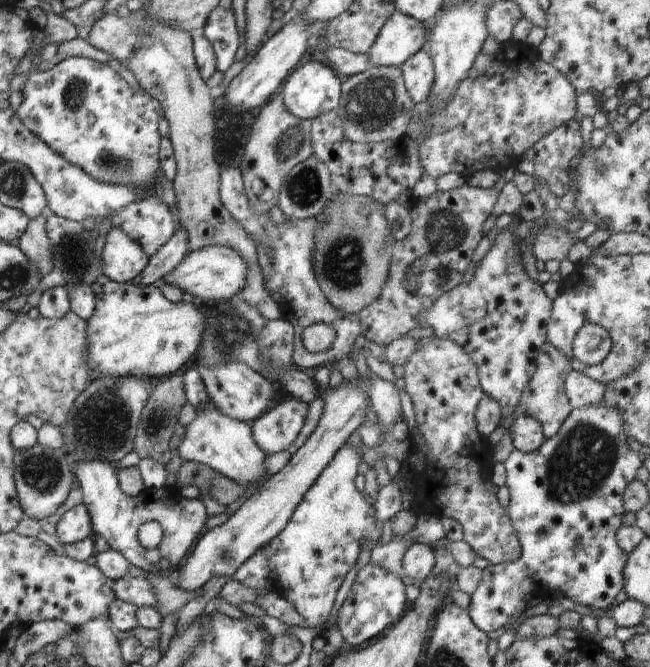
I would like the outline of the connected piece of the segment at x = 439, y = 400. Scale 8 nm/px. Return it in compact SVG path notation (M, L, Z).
M433 336L433 337L422 338L418 342L419 342L418 350L415 350L411 354L411 357L408 359L408 362L403 366L404 367L403 378L405 380L405 391L408 393L408 396L410 396L410 398L412 399L412 402L414 403L416 422L418 424L418 429L420 430L420 434L422 434L422 438L424 438L424 442L426 442L426 446L428 446L429 454L425 455L425 453L423 453L421 451L419 452L418 449L416 448L415 444L413 443L411 437L408 435L408 440L410 440L410 442L413 444L413 448L411 450L413 452L419 453L421 461L423 462L423 470L420 472L420 474L416 475L416 480L414 481L413 486L410 490L410 497L412 497L416 500L417 506L421 512L420 514L428 513L428 514L438 515L440 518L454 518L454 520L458 520L458 522L460 522L460 526L462 526L463 539L466 541L466 544L469 544L473 548L474 552L476 552L476 554L478 556L485 558L486 560L488 560L488 562L491 562L492 564L495 564L495 565L497 565L498 563L509 563L509 562L515 561L517 558L520 558L520 555L521 555L521 548L520 548L520 543L519 543L519 539L518 539L520 534L518 534L513 529L512 523L510 522L510 517L508 516L508 513L507 513L507 508L503 508L502 506L500 506L500 504L498 503L498 500L496 499L496 495L494 495L486 490L486 484L489 484L490 482L492 482L490 480L490 476L491 476L492 466L493 466L494 462L491 461L492 447L489 446L486 438L483 438L482 436L480 436L480 434L478 434L478 429L477 429L476 421L475 421L475 412L476 412L476 407L477 407L478 401L484 396L484 392L483 392L482 387L480 386L480 383L479 383L479 376L478 376L476 363L472 360L472 357L464 350L464 348L462 348L459 344L452 342L451 340L440 339L436 336Z

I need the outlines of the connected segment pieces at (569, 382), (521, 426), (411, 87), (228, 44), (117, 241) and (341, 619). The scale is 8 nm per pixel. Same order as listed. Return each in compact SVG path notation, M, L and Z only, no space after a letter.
M570 371L567 374L564 388L573 409L604 402L605 386L601 382L588 378L584 373Z
M530 415L514 416L508 432L515 448L523 453L536 450L546 440L540 423Z
M426 49L409 56L400 68L406 90L415 104L428 99L435 79L435 72L433 60Z
M218 5L208 15L202 30L211 42L217 60L217 70L226 72L234 63L234 55L240 46L233 8L225 9Z
M113 227L101 253L102 274L117 283L132 283L148 264L149 256L123 230Z
M371 562L358 571L349 595L338 613L338 628L343 639L352 646L360 646L376 636L382 636L408 610L405 585L391 572Z

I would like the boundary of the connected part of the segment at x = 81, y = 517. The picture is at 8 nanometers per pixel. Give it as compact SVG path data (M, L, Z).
M80 503L67 510L56 525L56 536L64 544L72 544L84 540L93 534L91 518L86 505Z

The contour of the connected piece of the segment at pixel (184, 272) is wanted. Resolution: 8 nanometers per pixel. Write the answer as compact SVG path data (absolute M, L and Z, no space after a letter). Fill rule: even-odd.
M210 245L189 252L164 281L210 304L227 301L242 292L247 283L247 274L247 262L240 253L229 246Z

